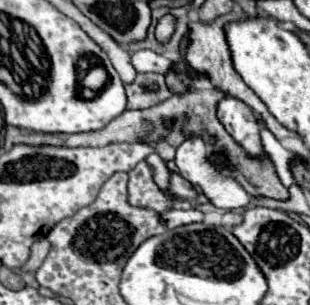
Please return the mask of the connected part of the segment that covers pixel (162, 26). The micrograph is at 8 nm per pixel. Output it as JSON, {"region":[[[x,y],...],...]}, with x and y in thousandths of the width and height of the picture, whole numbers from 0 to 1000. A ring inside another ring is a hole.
{"region":[[[529,52],[510,79],[503,79],[503,125],[516,138],[542,138],[542,125],[561,105],[561,59],[555,52]]]}

